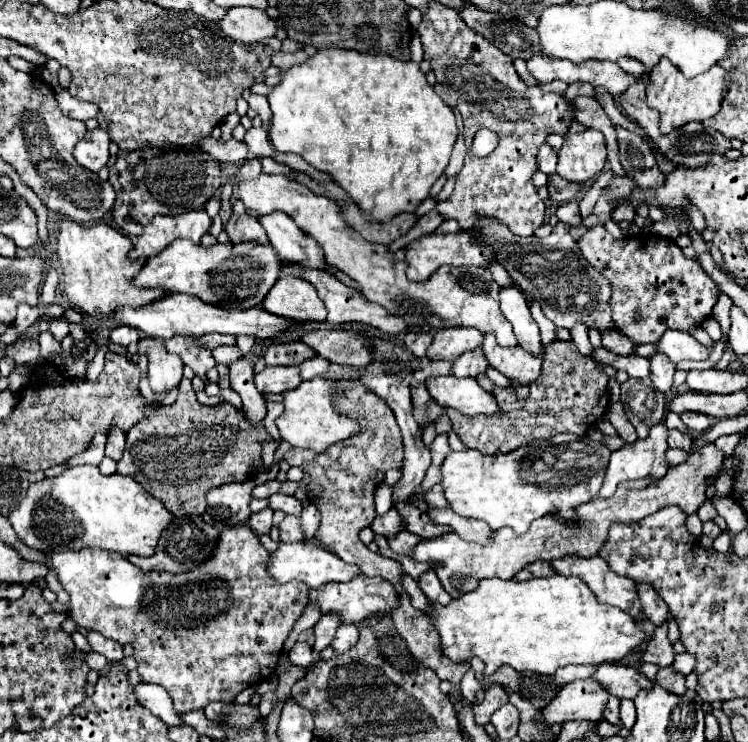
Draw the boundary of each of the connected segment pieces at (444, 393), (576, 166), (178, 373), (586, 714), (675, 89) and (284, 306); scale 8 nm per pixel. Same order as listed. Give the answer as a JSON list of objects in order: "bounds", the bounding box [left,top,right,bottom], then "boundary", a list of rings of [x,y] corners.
[{"bounds":[427,377,499,415],"boundary":[[[431,377],[427,381],[427,389],[437,403],[441,403],[443,407],[457,409],[463,415],[499,413],[495,397],[487,393],[483,387],[479,387],[479,383],[471,377]]]},{"bounds":[557,129,607,183],"boundary":[[[587,129],[583,133],[565,137],[565,143],[559,151],[557,175],[567,181],[583,183],[601,173],[605,161],[607,147],[603,135],[595,129]]]},{"bounds":[139,337,183,393],"boundary":[[[149,337],[139,341],[139,349],[149,357],[149,383],[155,393],[179,385],[183,377],[183,361],[179,359],[179,355],[169,353],[163,347],[161,339],[149,339]]]},{"bounds":[543,681,609,725],"boundary":[[[573,681],[561,687],[551,705],[543,709],[543,719],[549,725],[567,723],[575,719],[601,721],[603,707],[607,705],[609,697],[609,691],[599,681]]]},{"bounds":[647,59,729,135],"boundary":[[[661,59],[649,73],[649,77],[651,83],[647,87],[647,105],[659,111],[659,131],[663,135],[669,135],[673,129],[679,129],[691,121],[705,121],[717,115],[729,87],[729,75],[719,65],[713,65],[709,71],[697,75],[695,79],[685,79],[675,65],[671,65],[667,59]]]},{"bounds":[263,275,327,321],"boundary":[[[281,275],[263,299],[263,309],[293,321],[325,321],[327,309],[315,287],[295,275]]]}]

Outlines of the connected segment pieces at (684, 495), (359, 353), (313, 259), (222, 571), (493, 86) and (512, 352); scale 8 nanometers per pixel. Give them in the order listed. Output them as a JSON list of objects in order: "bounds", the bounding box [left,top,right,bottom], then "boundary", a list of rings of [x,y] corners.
[{"bounds":[411,443,725,599],"boundary":[[[707,443],[699,451],[691,453],[687,457],[687,461],[671,467],[667,471],[667,475],[663,475],[661,479],[627,481],[617,487],[617,491],[611,499],[595,497],[593,501],[581,505],[577,509],[579,523],[575,523],[575,527],[561,523],[559,519],[555,519],[555,515],[547,515],[545,519],[533,521],[529,531],[523,535],[517,535],[513,529],[503,527],[503,529],[495,531],[489,545],[483,545],[483,547],[477,543],[463,541],[455,533],[447,533],[437,539],[423,539],[413,549],[411,557],[421,563],[437,561],[441,567],[435,567],[435,571],[437,571],[445,591],[453,599],[461,597],[467,591],[473,591],[481,579],[487,579],[487,577],[513,579],[517,575],[517,571],[521,571],[523,567],[527,567],[529,563],[537,561],[537,559],[553,561],[553,559],[561,559],[567,555],[593,557],[593,555],[597,555],[599,547],[607,541],[609,523],[613,523],[613,521],[633,523],[633,521],[639,521],[647,515],[657,513],[659,509],[663,509],[667,505],[677,505],[685,513],[695,513],[705,503],[707,481],[719,473],[723,459],[725,459],[725,453],[721,449],[717,449],[715,443]]]},{"bounds":[301,329,371,367],"boundary":[[[321,329],[311,331],[301,337],[315,353],[329,359],[331,363],[349,365],[349,367],[367,367],[371,357],[371,343],[357,333],[349,333],[343,329]]]},{"bounds":[261,211,325,269],"boundary":[[[275,211],[261,217],[261,225],[285,263],[299,265],[303,269],[325,269],[323,251],[319,251],[319,245],[311,239],[311,235],[303,235],[303,231],[295,227],[295,221],[291,221],[289,215]]]},{"bounds":[49,525,309,715],"boundary":[[[239,525],[239,527],[231,527],[231,529],[221,531],[219,545],[217,545],[213,557],[207,563],[195,567],[193,571],[179,573],[179,575],[171,575],[171,573],[165,573],[165,571],[161,571],[161,573],[159,571],[145,573],[139,567],[135,567],[133,563],[129,563],[121,553],[105,551],[105,549],[83,549],[83,551],[67,551],[67,553],[49,553],[51,567],[57,571],[57,577],[59,577],[61,585],[71,595],[71,617],[77,619],[77,625],[83,627],[83,629],[87,629],[87,631],[99,631],[101,635],[111,637],[117,643],[131,643],[133,649],[135,649],[133,655],[135,655],[135,659],[139,663],[137,671],[139,671],[141,679],[145,683],[157,683],[157,685],[165,687],[167,693],[171,695],[171,699],[175,703],[175,711],[179,715],[183,711],[203,709],[211,701],[225,701],[225,703],[229,703],[243,689],[255,687],[261,681],[269,679],[277,671],[277,665],[279,665],[279,659],[281,659],[281,649],[283,649],[285,639],[289,637],[295,621],[301,617],[301,613],[303,613],[303,609],[307,605],[307,591],[309,591],[309,587],[305,583],[299,583],[299,581],[275,583],[275,579],[271,579],[271,575],[267,571],[267,555],[271,555],[271,553],[261,545],[257,533],[251,531],[251,529],[245,529],[245,527],[247,525]]]},{"bounds":[417,1,575,237],"boundary":[[[429,1],[429,11],[423,15],[423,21],[417,27],[417,31],[421,37],[425,59],[435,63],[435,65],[431,65],[431,69],[437,77],[435,91],[447,105],[459,109],[459,113],[463,117],[463,125],[465,125],[467,145],[473,143],[475,133],[481,127],[487,127],[499,135],[497,149],[493,153],[489,153],[487,157],[475,157],[475,155],[465,157],[465,165],[463,165],[461,173],[457,175],[455,191],[451,193],[451,197],[445,203],[437,203],[435,209],[445,219],[459,221],[459,225],[463,229],[471,229],[475,225],[475,219],[479,219],[481,215],[489,215],[489,217],[495,217],[501,223],[505,223],[515,235],[521,235],[521,237],[533,235],[533,231],[539,225],[543,225],[543,221],[545,221],[545,203],[539,199],[537,189],[531,181],[533,173],[539,167],[537,151],[545,143],[545,137],[549,133],[559,133],[559,135],[567,133],[569,125],[575,121],[575,117],[573,117],[575,107],[557,93],[545,93],[539,87],[527,87],[521,81],[521,77],[517,75],[517,71],[513,67],[513,59],[507,57],[501,49],[497,49],[487,39],[479,37],[475,31],[471,31],[455,9],[449,9],[437,1]]]},{"bounds":[482,333,541,385],"boundary":[[[492,333],[484,336],[482,349],[491,369],[503,373],[507,379],[519,385],[529,385],[541,373],[541,357],[529,355],[519,345],[499,347]]]}]

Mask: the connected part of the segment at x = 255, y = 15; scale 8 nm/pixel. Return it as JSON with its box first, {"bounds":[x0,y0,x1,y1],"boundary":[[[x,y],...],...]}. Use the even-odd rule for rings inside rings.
{"bounds":[219,7,275,43],"boundary":[[[231,7],[225,19],[219,21],[221,31],[239,43],[257,43],[275,37],[275,21],[261,9],[253,7]]]}

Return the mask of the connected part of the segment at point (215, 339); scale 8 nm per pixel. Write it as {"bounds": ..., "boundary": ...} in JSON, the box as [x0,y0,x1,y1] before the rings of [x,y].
{"bounds":[201,333,237,349],"boundary":[[[209,333],[209,335],[203,335],[203,337],[201,337],[201,343],[207,345],[209,349],[215,349],[215,347],[219,347],[219,345],[235,345],[235,343],[237,343],[237,337],[221,335],[221,333]]]}

